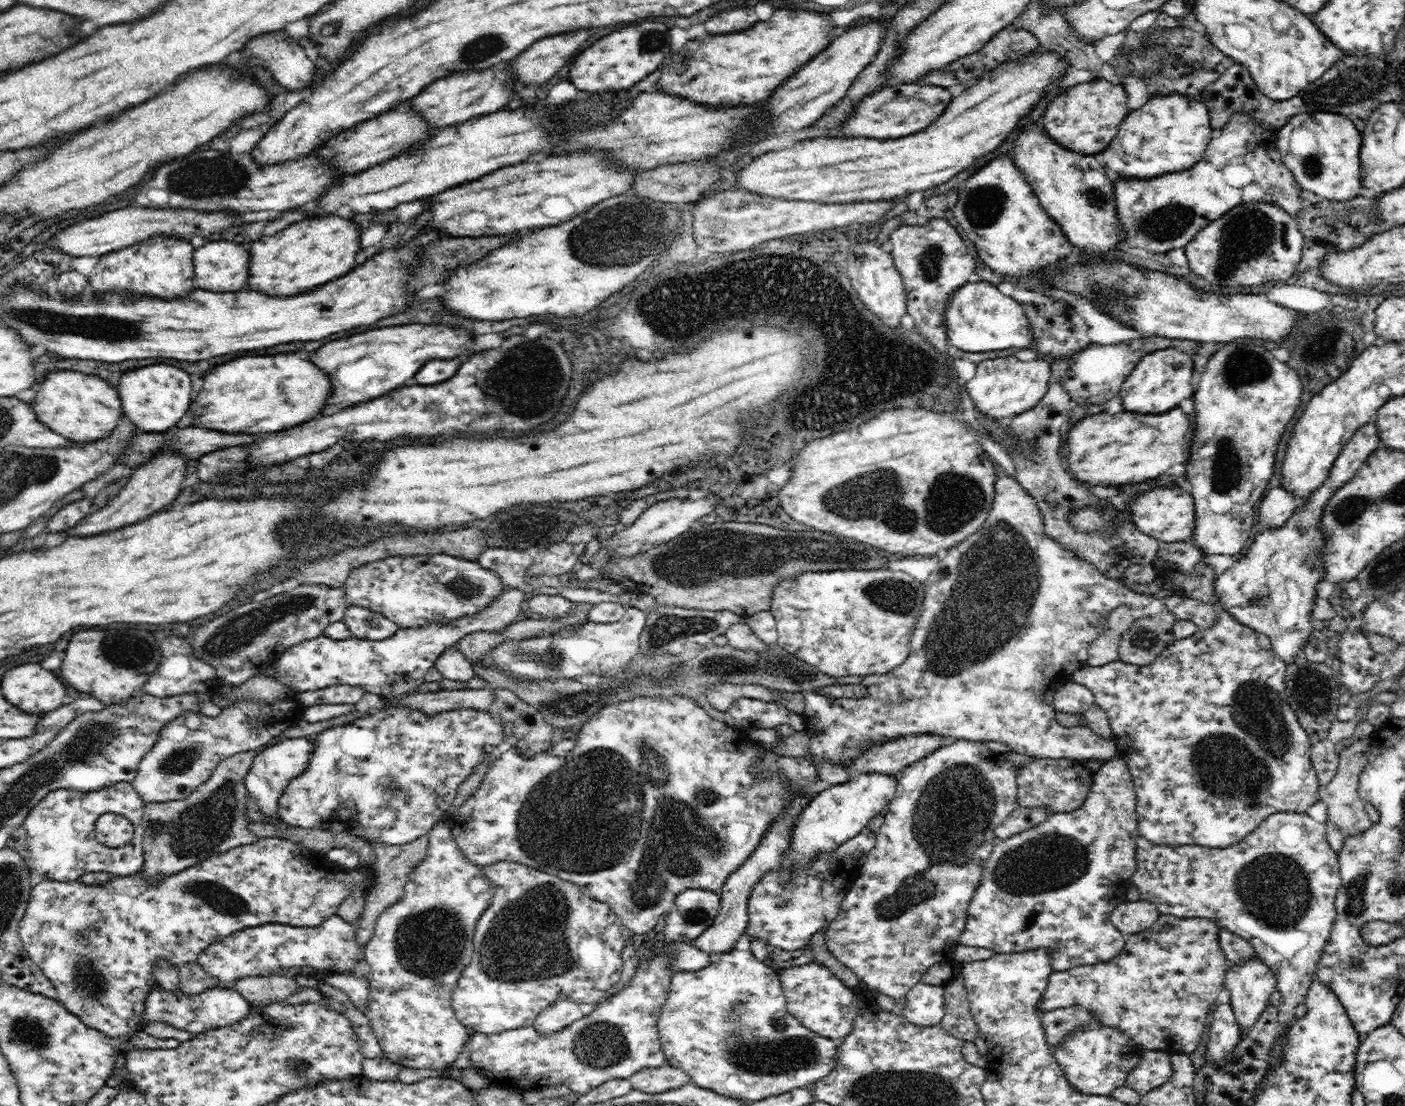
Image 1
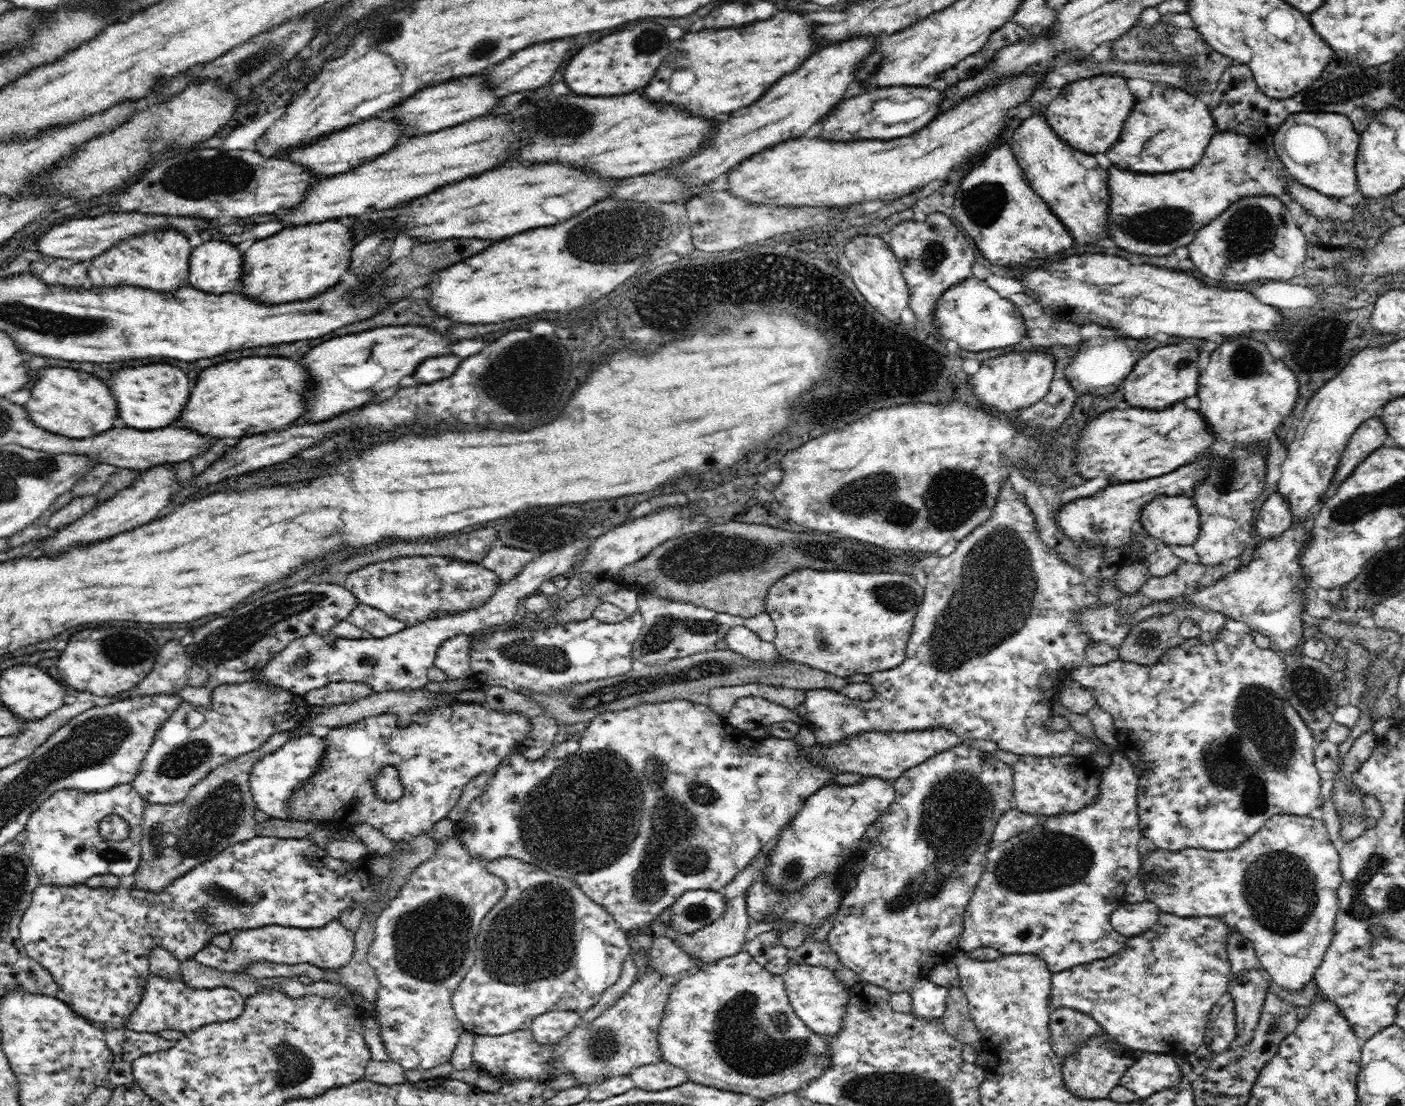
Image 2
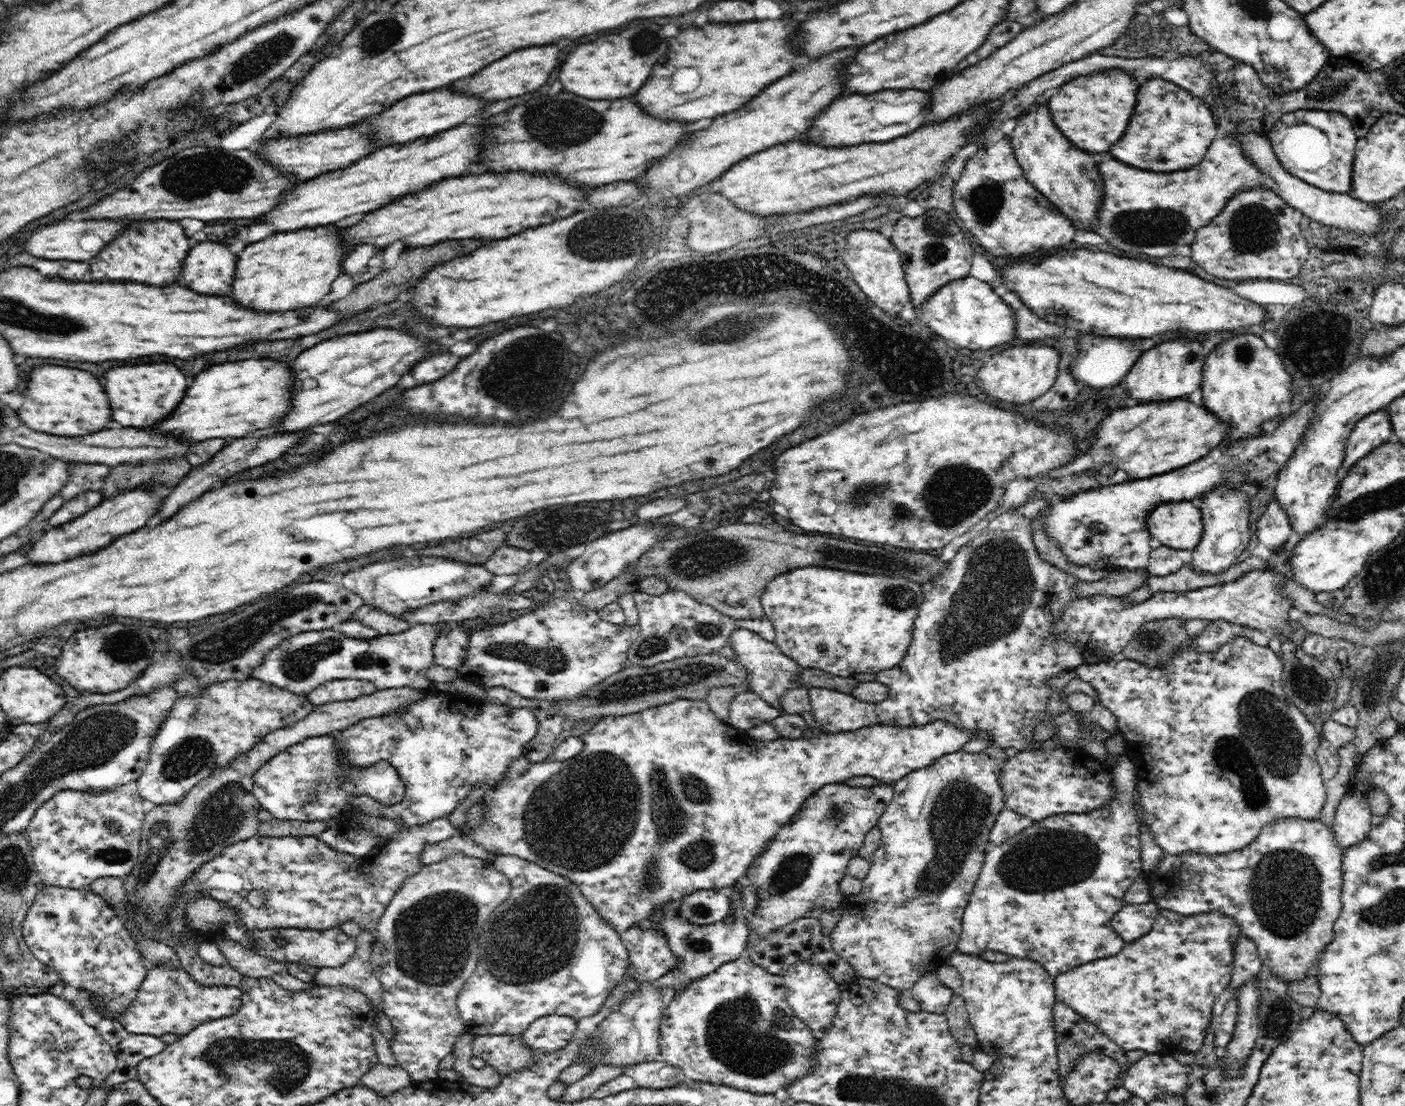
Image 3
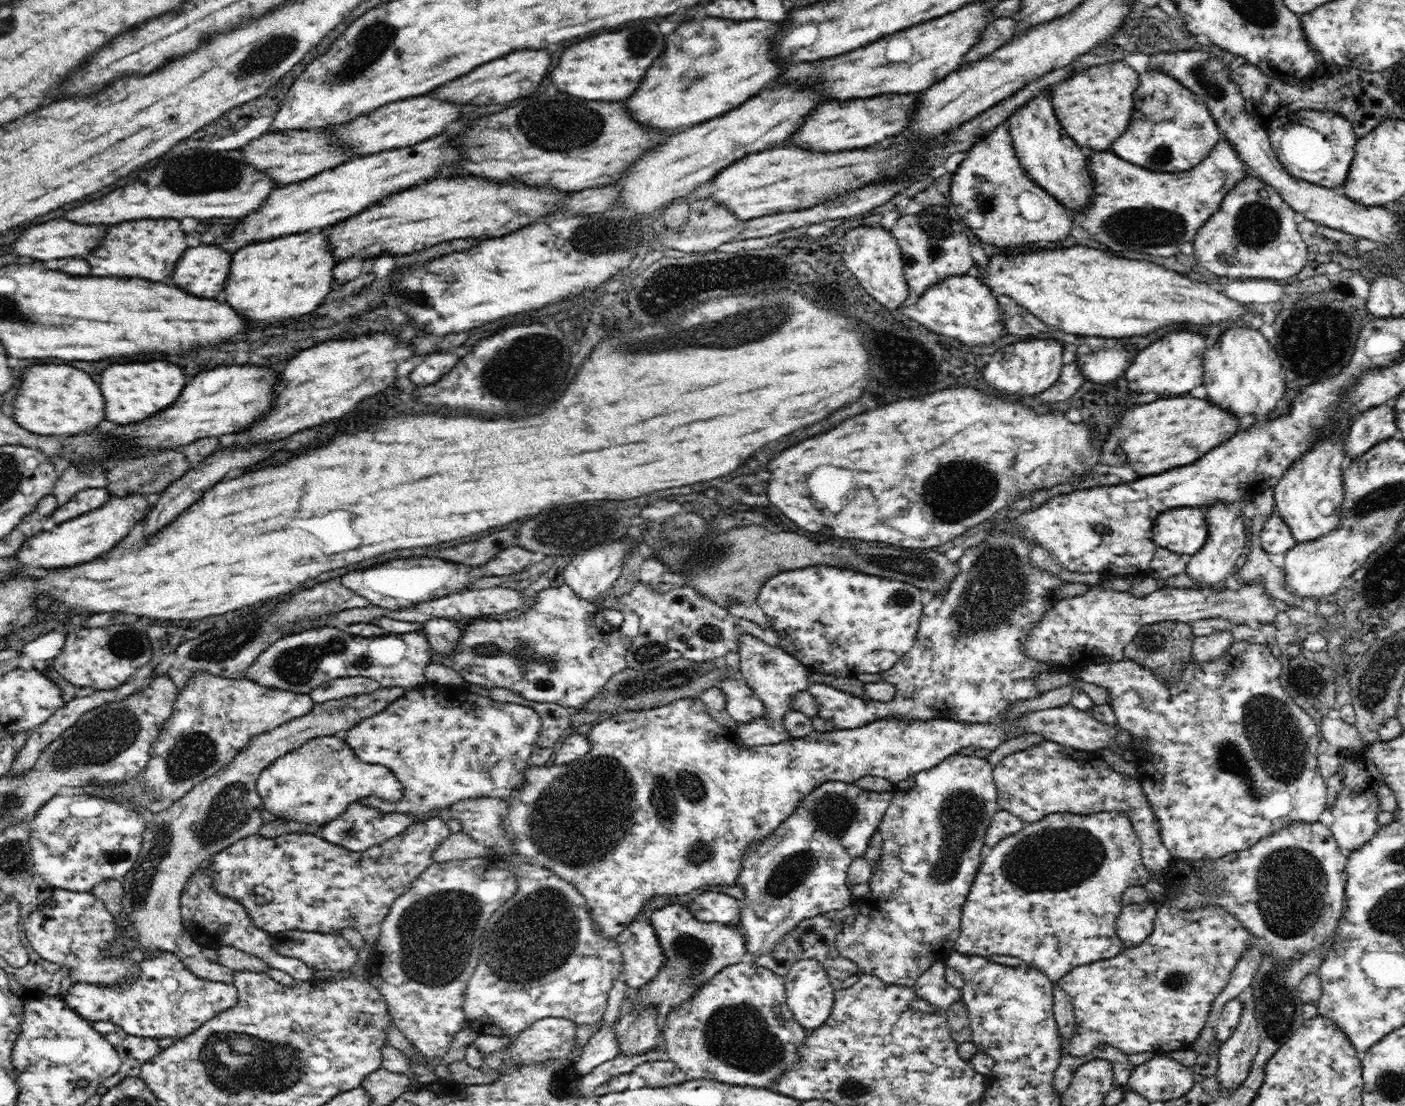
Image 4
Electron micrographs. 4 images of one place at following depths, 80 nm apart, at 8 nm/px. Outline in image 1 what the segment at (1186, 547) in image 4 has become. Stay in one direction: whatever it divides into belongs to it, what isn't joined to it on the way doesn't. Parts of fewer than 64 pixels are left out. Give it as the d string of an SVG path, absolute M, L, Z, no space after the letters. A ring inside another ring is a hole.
M1180 485L1156 486L1146 492L1134 494L1133 502L1129 506L1131 506L1129 516L1133 524L1136 524L1136 529L1156 538L1161 544L1192 540L1196 523L1195 503L1192 495Z

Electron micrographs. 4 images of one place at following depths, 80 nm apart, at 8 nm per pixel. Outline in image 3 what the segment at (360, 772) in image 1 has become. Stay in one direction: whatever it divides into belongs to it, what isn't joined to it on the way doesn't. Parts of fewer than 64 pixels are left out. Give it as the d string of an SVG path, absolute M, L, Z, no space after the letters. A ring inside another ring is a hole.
M426 689L426 694L414 701L405 711L370 717L346 730L332 733L338 743L340 753L348 765L368 768L378 761L388 761L405 783L405 796L398 804L385 805L372 797L350 798L352 810L356 813L394 819L400 823L400 830L411 826L420 826L431 820L448 816L455 806L477 785L488 785L492 788L504 781L504 774L512 760L526 753L528 742L536 736L538 719L528 708L516 708L512 705L501 705L474 698L464 693L444 693Z

